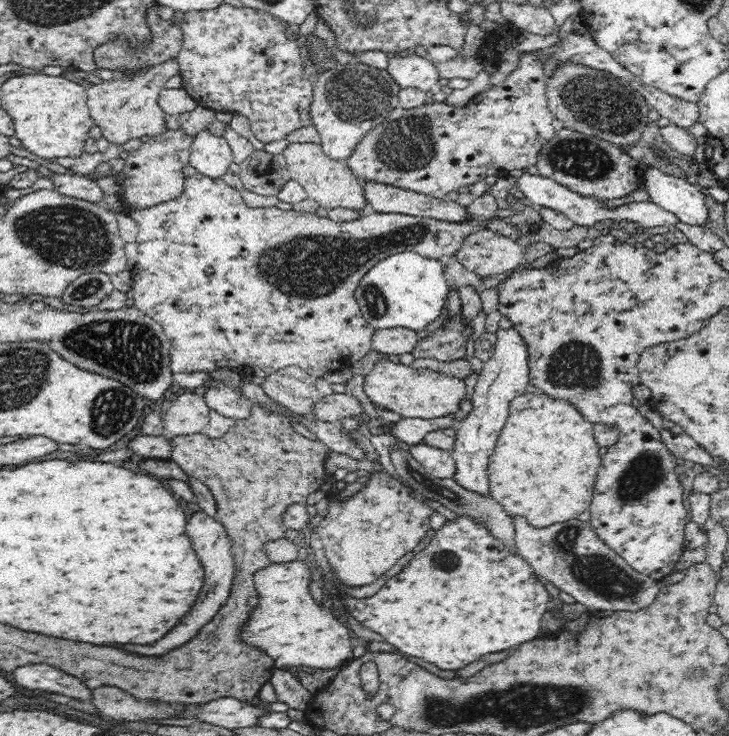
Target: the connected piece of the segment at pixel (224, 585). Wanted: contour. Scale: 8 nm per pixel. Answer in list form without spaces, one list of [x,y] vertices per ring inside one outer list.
[[[200,509],[199,511],[194,511],[190,516],[190,520],[186,522],[186,534],[192,540],[192,546],[196,548],[196,552],[200,556],[200,562],[206,568],[206,582],[204,582],[202,594],[200,594],[198,602],[194,604],[194,610],[190,610],[190,614],[186,614],[186,618],[182,618],[182,622],[168,636],[158,640],[154,646],[128,646],[128,650],[140,652],[140,654],[148,654],[148,656],[164,654],[164,652],[188,642],[190,638],[194,638],[194,634],[208,622],[208,618],[212,618],[218,612],[222,602],[226,602],[228,592],[230,592],[230,584],[232,584],[234,578],[236,557],[231,550],[231,540],[224,525],[216,517]]]

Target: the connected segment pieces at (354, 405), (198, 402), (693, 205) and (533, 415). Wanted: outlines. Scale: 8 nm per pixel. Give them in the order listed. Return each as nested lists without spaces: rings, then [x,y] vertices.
[[[332,393],[316,402],[314,413],[320,420],[339,423],[345,418],[357,418],[365,415],[364,406],[356,396],[347,393]]]
[[[201,391],[184,393],[174,399],[166,410],[163,420],[164,432],[171,437],[201,434],[209,425],[210,412]]]
[[[646,167],[643,179],[650,200],[688,226],[705,226],[710,218],[705,195],[692,178],[676,178],[657,168]]]
[[[525,392],[510,402],[510,418],[501,430],[496,452],[490,462],[492,498],[504,506],[510,516],[522,514],[534,528],[546,528],[556,522],[568,522],[588,510],[596,474],[602,462],[600,446],[594,440],[594,426],[568,401],[552,398],[544,392]]]

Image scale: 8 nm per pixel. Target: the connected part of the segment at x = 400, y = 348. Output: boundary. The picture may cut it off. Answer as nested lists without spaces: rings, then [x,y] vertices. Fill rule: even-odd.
[[[410,328],[377,329],[371,339],[371,350],[392,356],[412,352],[418,344],[417,334]]]

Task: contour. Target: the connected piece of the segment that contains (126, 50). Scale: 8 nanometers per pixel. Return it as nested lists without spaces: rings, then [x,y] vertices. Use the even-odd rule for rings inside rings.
[[[154,3],[145,10],[145,23],[149,30],[149,39],[145,43],[134,45],[126,37],[116,37],[98,45],[93,52],[93,59],[98,70],[112,70],[117,76],[125,73],[146,71],[152,66],[164,64],[177,58],[183,41],[183,32],[176,19],[164,19],[158,15],[159,4]]]

